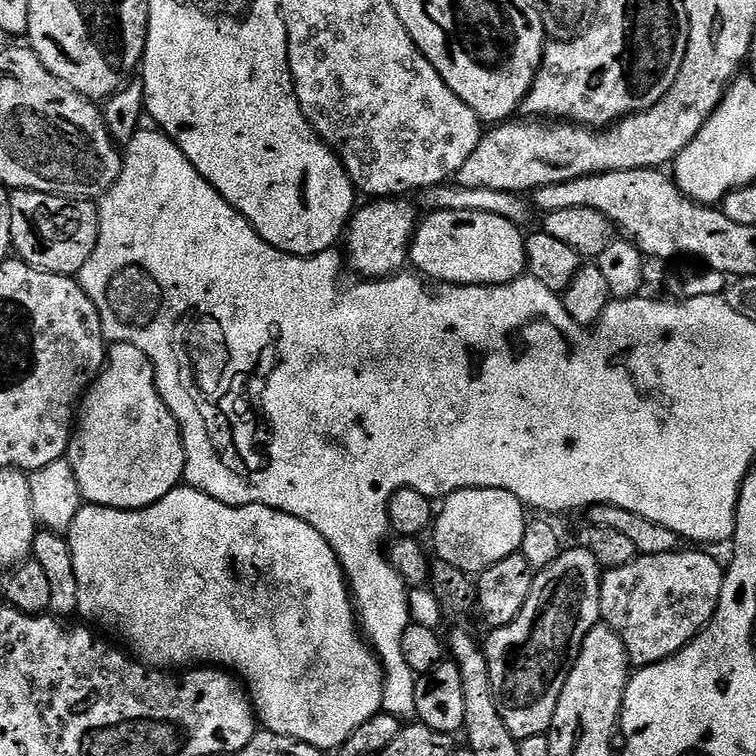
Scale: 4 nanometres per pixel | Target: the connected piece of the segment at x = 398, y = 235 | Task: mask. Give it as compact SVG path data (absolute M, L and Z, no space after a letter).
M376 198L368 205L357 207L348 221L346 241L346 264L357 272L357 277L378 280L397 275L403 264L410 260L412 235L418 227L418 208L415 203L407 204L404 198Z

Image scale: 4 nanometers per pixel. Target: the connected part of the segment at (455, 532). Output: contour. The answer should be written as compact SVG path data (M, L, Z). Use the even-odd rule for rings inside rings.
M467 488L443 497L441 504L444 505L441 508L439 505L430 529L435 559L448 562L467 574L479 574L494 566L494 562L502 562L502 558L510 558L519 553L526 523L526 505L514 494L493 488Z

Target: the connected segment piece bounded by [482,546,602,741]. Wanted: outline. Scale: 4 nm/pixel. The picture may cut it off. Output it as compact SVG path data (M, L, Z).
M583 546L565 547L560 557L550 566L539 569L535 573L530 598L526 598L526 606L522 606L522 614L501 628L491 629L487 634L488 641L483 641L484 657L490 670L490 686L494 686L494 702L498 702L498 714L502 714L502 722L506 722L506 730L514 734L517 741L535 736L543 736L552 727L554 710L558 706L558 698L562 694L562 686L566 686L566 678L574 666L580 653L586 634L600 619L600 577L602 569L598 558L590 554Z

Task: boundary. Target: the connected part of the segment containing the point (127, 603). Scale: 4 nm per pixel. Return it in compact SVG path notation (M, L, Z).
M178 486L148 508L125 510L102 508L98 504L81 507L66 535L74 554L74 574L78 578L76 611L79 619L93 625L101 624L105 633L113 632L121 645L128 644L124 645L127 651L141 664L161 670L184 670L195 664L219 666L242 681L256 719L267 731L301 740L321 750L339 749L340 744L346 742L346 738L350 738L350 734L354 734L354 730L358 730L362 722L366 722L366 718L374 718L374 714L385 707L384 668L373 652L372 645L362 635L355 607L350 599L348 580L330 542L326 542L326 538L322 538L322 534L318 534L318 530L314 530L310 522L302 522L302 518L294 518L276 508L261 504L230 506L226 502L218 502L218 498L210 498L210 494L202 494L187 486Z

